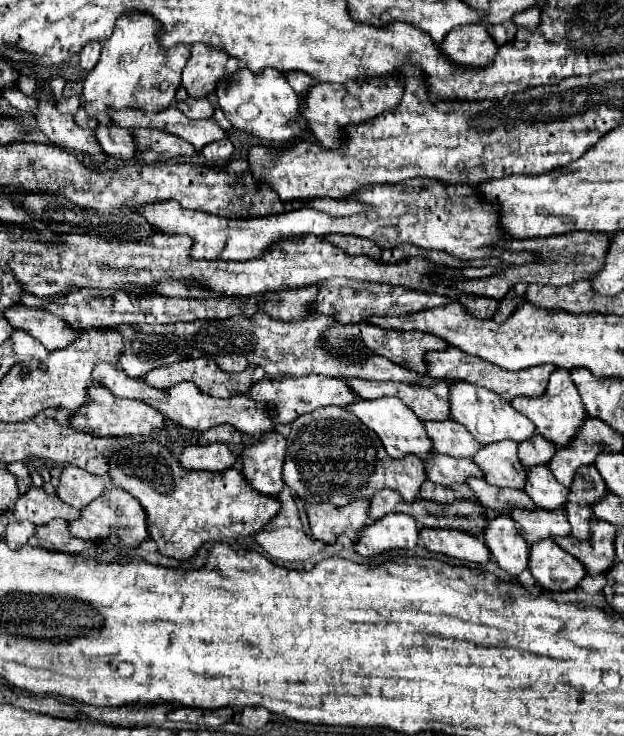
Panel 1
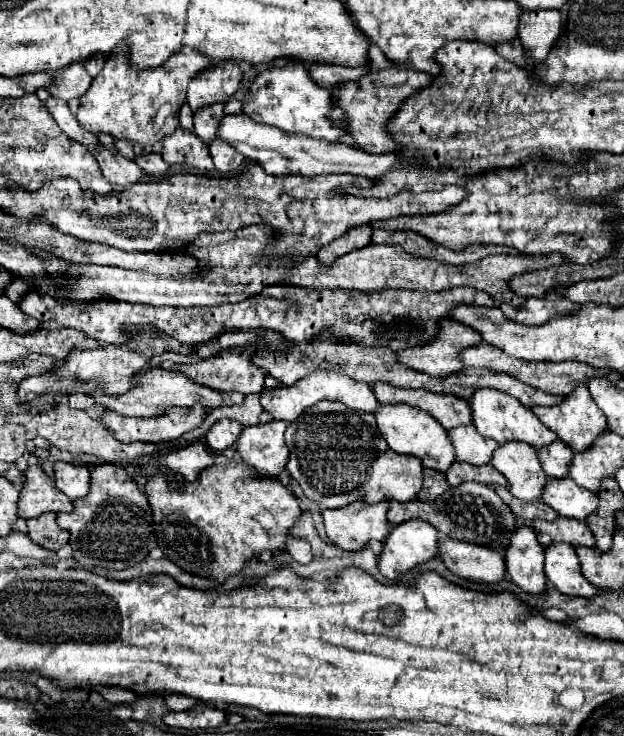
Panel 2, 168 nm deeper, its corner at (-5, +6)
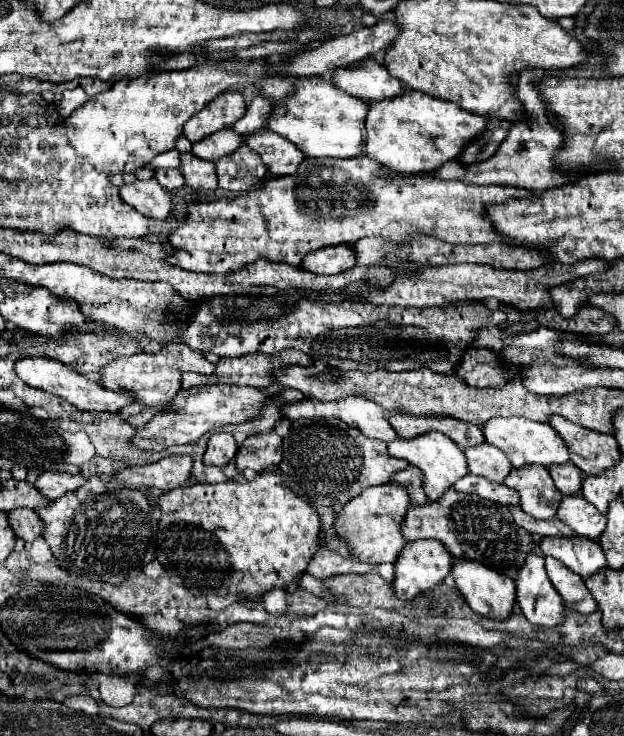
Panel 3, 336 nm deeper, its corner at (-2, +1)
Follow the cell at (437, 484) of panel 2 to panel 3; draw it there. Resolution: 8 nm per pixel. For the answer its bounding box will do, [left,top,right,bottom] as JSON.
[391,466,429,504]

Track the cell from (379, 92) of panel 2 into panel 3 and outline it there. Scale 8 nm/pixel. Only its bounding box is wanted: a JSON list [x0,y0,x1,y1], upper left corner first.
[365,88,487,174]

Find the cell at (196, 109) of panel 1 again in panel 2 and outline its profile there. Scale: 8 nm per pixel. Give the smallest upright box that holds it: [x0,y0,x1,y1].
[194,103,224,143]

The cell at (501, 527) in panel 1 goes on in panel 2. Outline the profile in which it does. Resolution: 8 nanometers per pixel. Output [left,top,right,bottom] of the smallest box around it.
[504,525,544,593]

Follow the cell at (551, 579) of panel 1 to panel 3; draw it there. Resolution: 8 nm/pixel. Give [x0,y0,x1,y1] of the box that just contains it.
[545,556,597,614]

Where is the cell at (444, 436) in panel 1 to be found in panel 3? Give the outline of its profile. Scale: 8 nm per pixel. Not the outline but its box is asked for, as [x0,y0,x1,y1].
[465,442,513,484]

